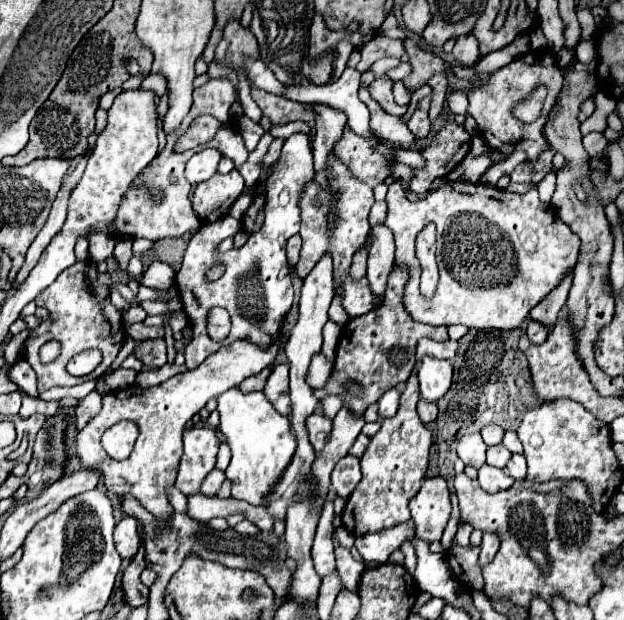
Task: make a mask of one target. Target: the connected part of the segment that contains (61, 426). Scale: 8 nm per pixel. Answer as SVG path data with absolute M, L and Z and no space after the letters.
M57 412L55 416L49 416L43 428L39 430L29 470L23 476L25 480L23 484L27 484L29 490L39 492L63 476L63 464L67 460L63 450L63 434L67 422L69 422L67 414Z

